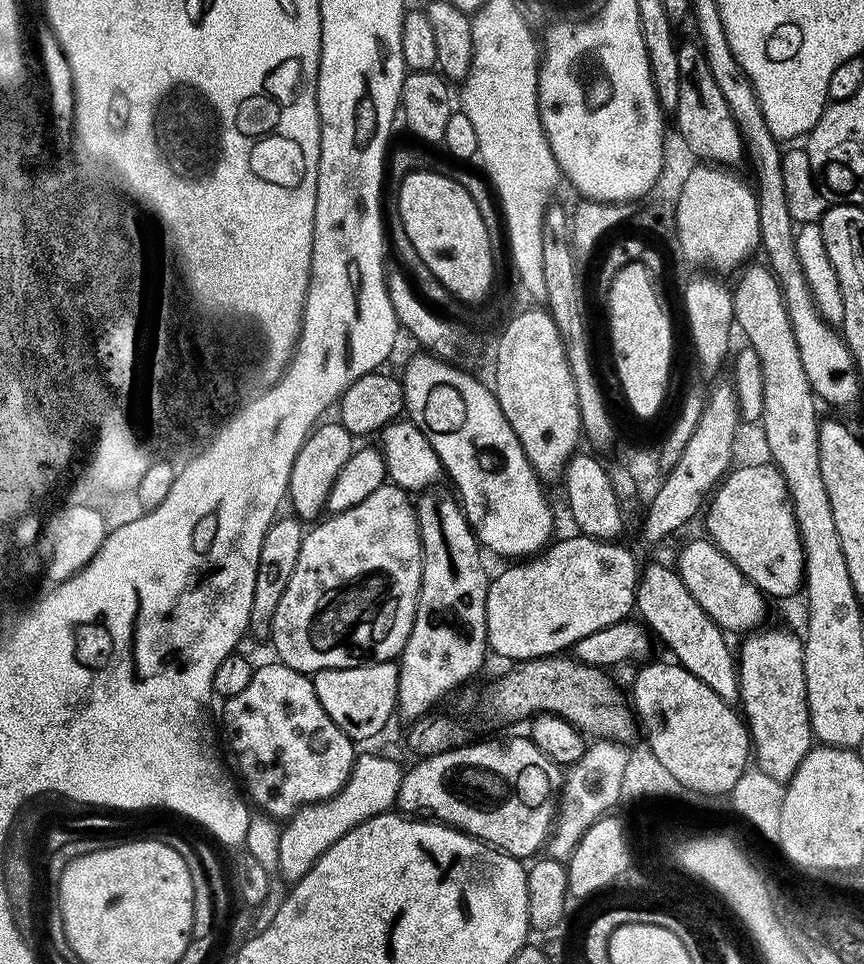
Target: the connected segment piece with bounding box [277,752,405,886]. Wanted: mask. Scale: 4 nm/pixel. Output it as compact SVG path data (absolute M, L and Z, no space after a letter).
M368 752L357 755L356 764L352 768L350 778L338 794L317 804L308 804L301 808L295 816L291 817L280 829L280 842L278 844L278 876L281 876L285 885L298 883L302 877L342 838L342 834L350 834L354 826L366 822L383 812L390 812L396 808L398 786L402 786L405 769L400 768L396 760L388 756L375 756Z

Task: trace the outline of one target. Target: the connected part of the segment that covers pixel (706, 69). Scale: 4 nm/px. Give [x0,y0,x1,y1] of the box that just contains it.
[674,43,746,166]

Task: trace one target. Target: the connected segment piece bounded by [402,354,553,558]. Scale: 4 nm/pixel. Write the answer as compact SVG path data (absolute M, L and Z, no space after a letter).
M419 355L405 366L402 375L406 416L423 430L424 437L438 454L443 471L452 479L451 487L477 540L500 558L528 558L547 548L553 536L552 508L544 493L545 485L532 469L532 463L526 458L510 422L506 422L506 414L502 414L495 391L489 385L487 388L482 381L475 380L471 371L463 367L444 363L433 355Z

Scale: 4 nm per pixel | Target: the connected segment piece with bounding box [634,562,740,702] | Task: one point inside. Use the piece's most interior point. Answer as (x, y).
(666, 606)

